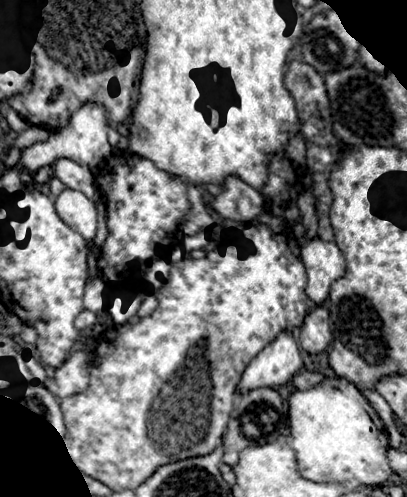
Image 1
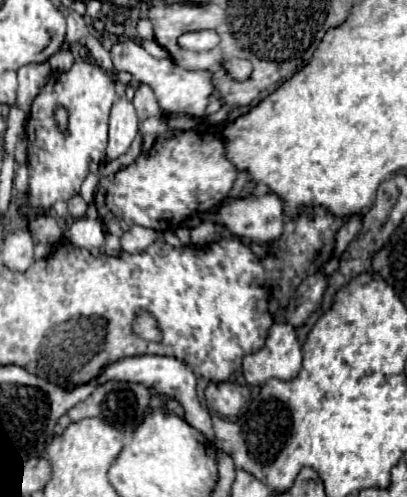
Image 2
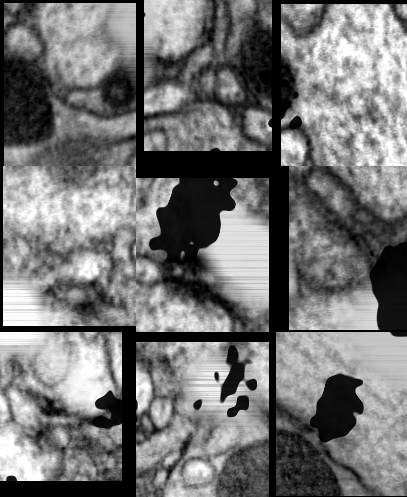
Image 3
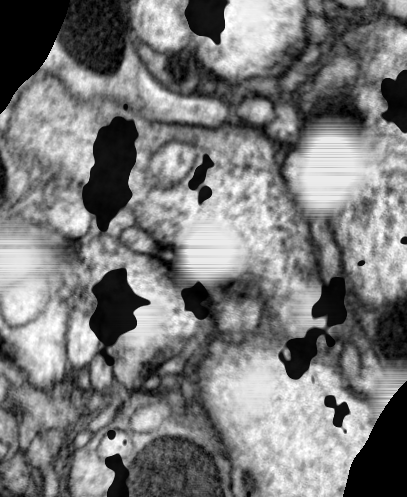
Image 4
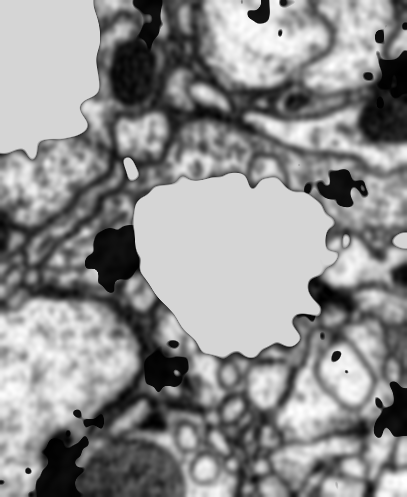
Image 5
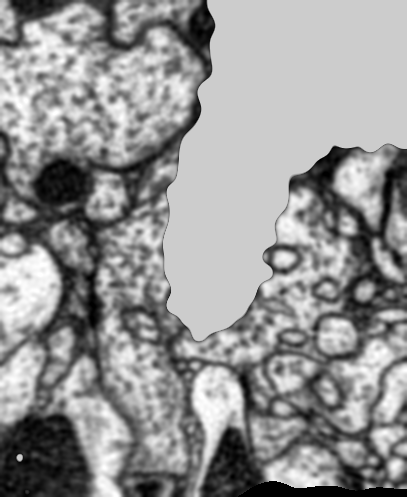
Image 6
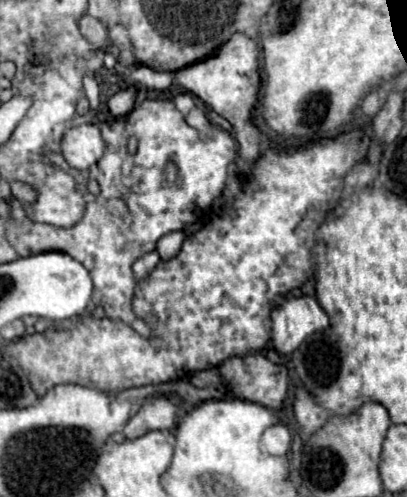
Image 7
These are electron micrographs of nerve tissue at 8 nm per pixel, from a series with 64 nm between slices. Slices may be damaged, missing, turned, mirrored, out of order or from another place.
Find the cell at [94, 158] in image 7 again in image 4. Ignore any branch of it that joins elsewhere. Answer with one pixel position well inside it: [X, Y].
[84, 337]

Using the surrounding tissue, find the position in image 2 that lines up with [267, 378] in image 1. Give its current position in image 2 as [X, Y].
[152, 379]

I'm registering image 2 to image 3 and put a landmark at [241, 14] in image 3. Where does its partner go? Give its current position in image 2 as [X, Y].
[249, 473]

